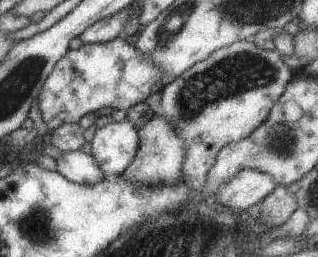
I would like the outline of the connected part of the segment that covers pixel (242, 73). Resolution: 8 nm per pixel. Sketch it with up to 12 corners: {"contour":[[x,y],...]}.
{"contour":[[242,40],[161,90],[204,192],[224,146],[247,138],[295,76]]}

